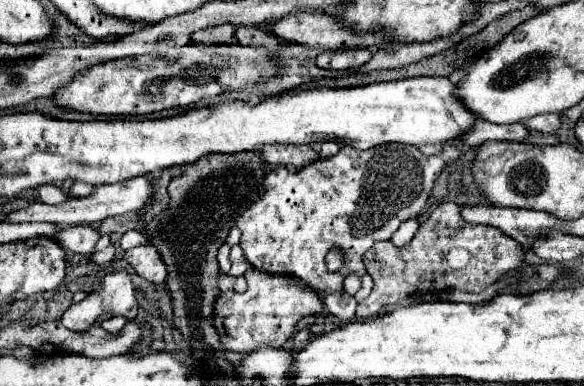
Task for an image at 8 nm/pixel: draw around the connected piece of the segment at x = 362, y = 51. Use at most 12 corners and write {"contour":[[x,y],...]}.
{"contour":[[370,47],[322,51],[322,69],[354,69],[372,57]]}

